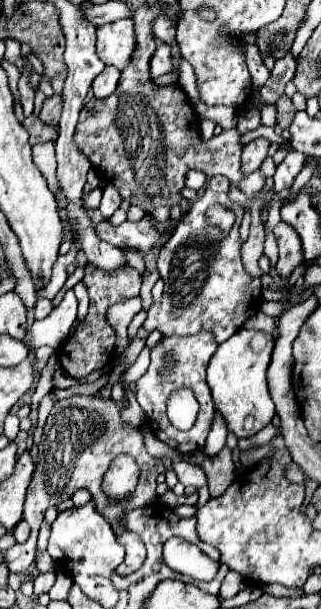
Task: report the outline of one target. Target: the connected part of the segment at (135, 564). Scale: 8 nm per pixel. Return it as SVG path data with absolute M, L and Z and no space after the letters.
M117 529L117 541L125 547L125 561L115 569L119 575L129 575L137 571L145 561L145 545L135 533Z

